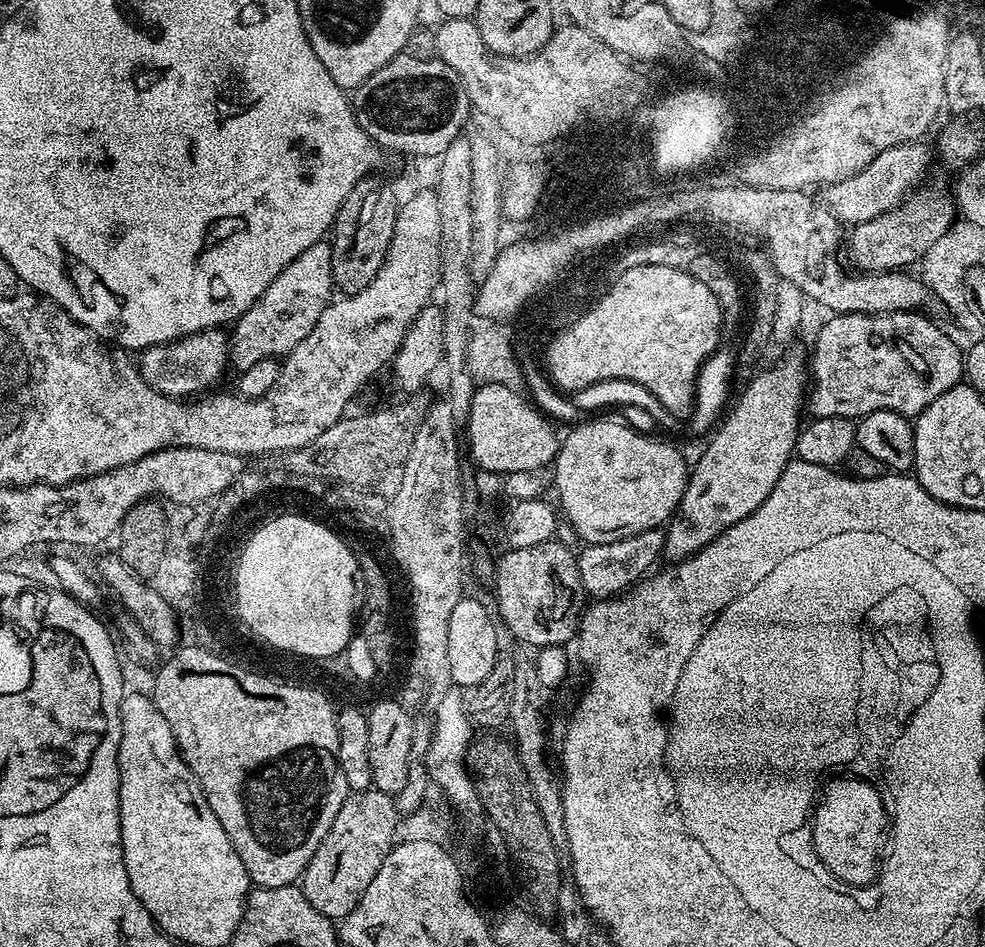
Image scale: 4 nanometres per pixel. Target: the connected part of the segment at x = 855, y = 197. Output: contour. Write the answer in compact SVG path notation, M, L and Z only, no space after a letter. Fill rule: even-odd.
M924 142L894 145L893 148L883 150L864 169L859 170L853 177L844 182L827 185L823 189L823 203L828 213L839 220L841 225L855 226L862 222L870 222L878 214L896 208L904 197L913 191L914 186L924 176L932 156Z

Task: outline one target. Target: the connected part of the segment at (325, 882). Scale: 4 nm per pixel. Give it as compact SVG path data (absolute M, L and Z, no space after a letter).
M374 787L367 792L353 792L346 802L342 802L342 810L338 810L334 826L326 830L326 838L322 838L318 850L314 850L314 858L310 858L302 877L306 902L310 902L318 914L339 922L350 914L350 910L354 910L366 886L374 882L374 874L382 870L394 847L396 818L395 799Z

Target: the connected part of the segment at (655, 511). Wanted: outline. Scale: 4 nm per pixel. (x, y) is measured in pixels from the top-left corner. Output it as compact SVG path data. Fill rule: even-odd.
M588 420L585 424L579 424L575 425L577 428L568 437L563 437L560 440L560 450L556 453L554 469L556 468L556 492L560 495L559 511L562 513L563 519L565 516L572 523L573 530L584 539L583 543L589 545L618 542L622 538L630 538L642 530L650 530L651 528L667 525L672 515L676 513L677 508L680 507L680 500L684 496L690 475L690 468L682 460L677 445L675 443L667 444L664 440L655 440L652 436L643 436L642 433L635 432L634 429L627 428L626 425L619 424L616 420Z

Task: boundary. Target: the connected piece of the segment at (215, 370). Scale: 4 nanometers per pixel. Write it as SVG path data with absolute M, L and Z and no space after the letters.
M207 328L204 332L191 332L181 340L172 340L168 344L155 344L153 348L145 348L139 353L140 364L138 371L141 378L147 382L155 392L173 398L192 398L197 394L207 393L224 376L224 371L230 368L230 340L223 336L220 328Z

